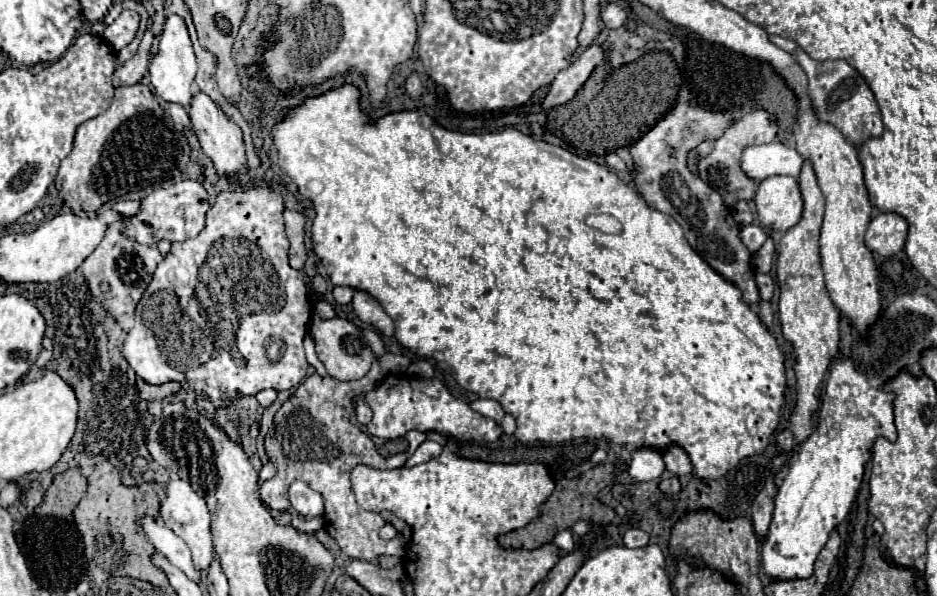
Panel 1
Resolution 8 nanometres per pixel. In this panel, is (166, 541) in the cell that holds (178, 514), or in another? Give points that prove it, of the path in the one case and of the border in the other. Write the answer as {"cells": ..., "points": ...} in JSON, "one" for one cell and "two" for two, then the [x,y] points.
{"cells":"two","points":[[160,518],[175,535],[178,535],[186,542],[187,547],[191,550],[191,557],[196,568],[202,571]]}

